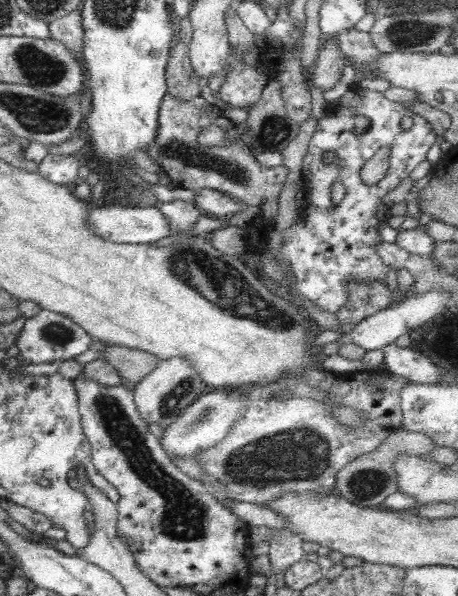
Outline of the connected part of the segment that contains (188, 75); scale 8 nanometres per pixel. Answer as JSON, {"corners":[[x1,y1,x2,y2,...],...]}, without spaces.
{"corners":[[188,17,180,19,178,41,170,50,166,72,168,95,177,102,191,102,193,98,206,94,189,58,192,34,193,29]]}

